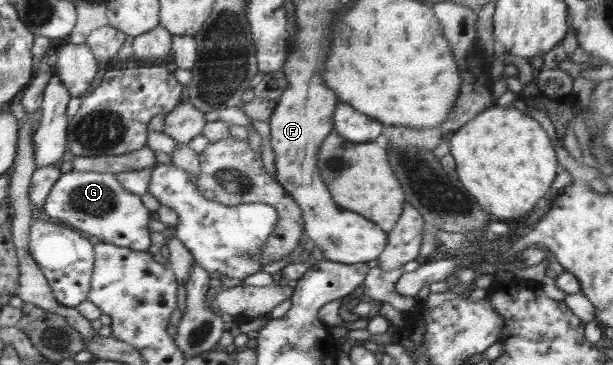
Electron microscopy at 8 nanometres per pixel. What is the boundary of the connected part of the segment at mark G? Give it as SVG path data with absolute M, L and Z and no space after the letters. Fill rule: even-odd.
M72 170L70 173L62 175L62 178L56 183L54 190L48 197L44 211L53 219L59 219L61 223L82 231L94 240L147 252L150 245L152 245L152 235L150 235L150 228L148 227L151 212L144 205L142 197L133 192L128 192L125 185L120 183L116 174Z

